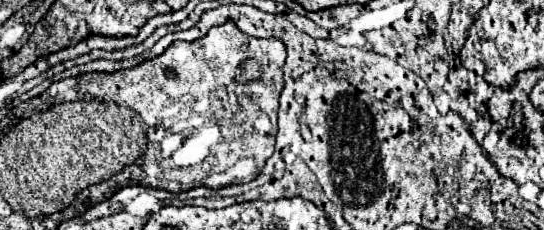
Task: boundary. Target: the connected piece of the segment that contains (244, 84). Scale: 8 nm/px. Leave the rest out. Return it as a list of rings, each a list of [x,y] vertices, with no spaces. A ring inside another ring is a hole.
[[[226,21],[196,41],[174,41],[162,55],[146,59],[136,67],[60,79],[52,83],[46,93],[50,105],[58,105],[58,101],[124,105],[136,111],[146,125],[146,153],[132,165],[122,167],[114,177],[88,185],[86,193],[102,193],[102,201],[106,201],[128,185],[172,193],[190,191],[194,187],[220,189],[256,179],[274,153],[284,59],[284,43],[276,37],[250,37],[232,21]],[[248,59],[258,61],[260,71],[252,69],[250,75],[248,69],[244,69],[244,61]]]

